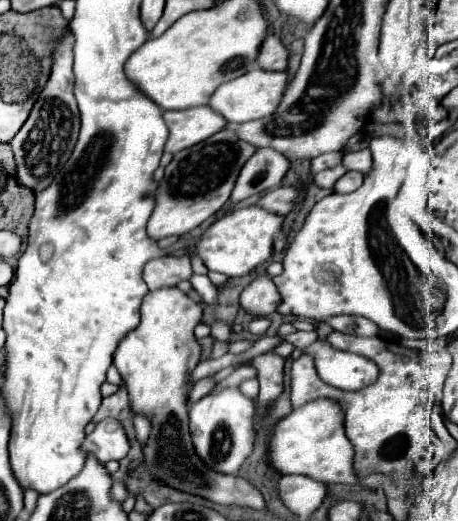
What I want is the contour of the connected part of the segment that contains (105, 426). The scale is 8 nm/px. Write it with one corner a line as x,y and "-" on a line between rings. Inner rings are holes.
107,418
95,426
95,430
85,438
83,450
95,454
101,464
109,460
121,460
129,452
129,440
117,418

